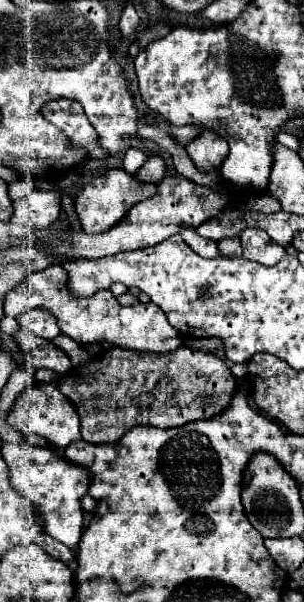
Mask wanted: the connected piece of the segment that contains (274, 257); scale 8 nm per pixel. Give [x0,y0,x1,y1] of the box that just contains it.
[240,227,286,267]

